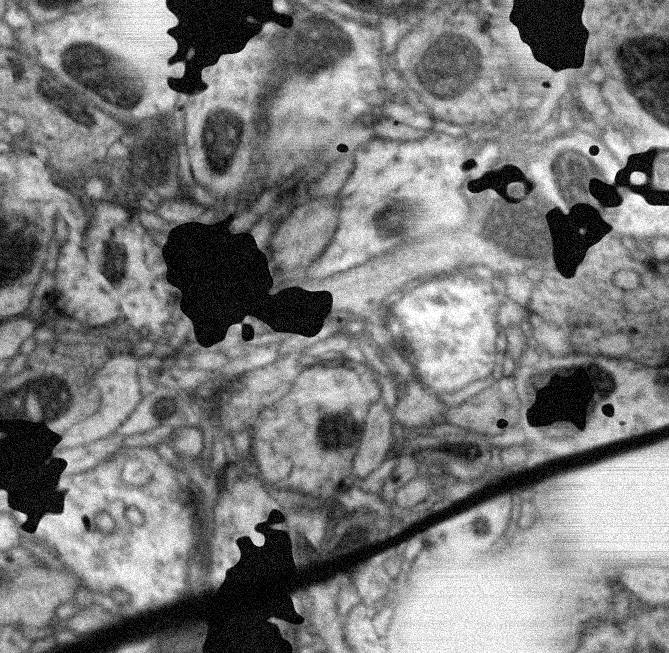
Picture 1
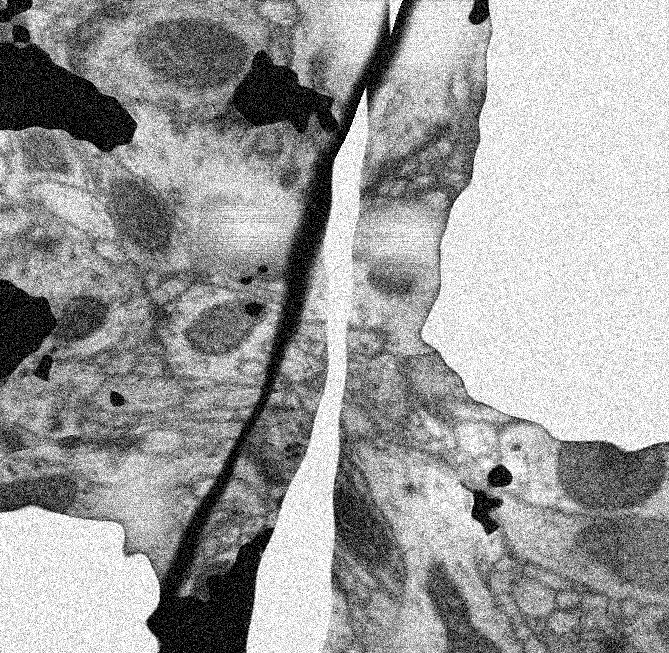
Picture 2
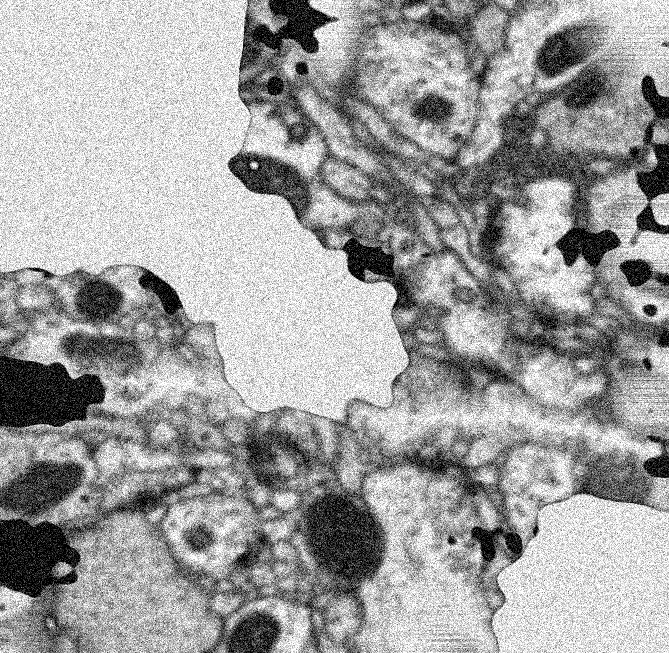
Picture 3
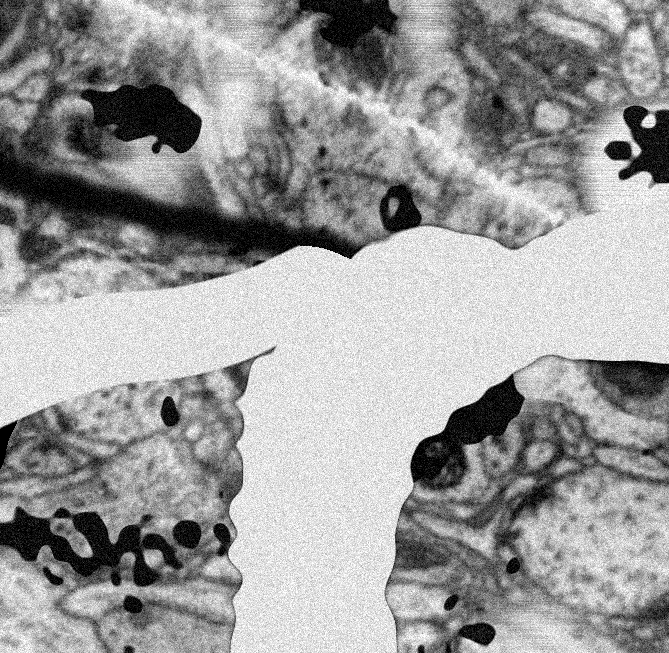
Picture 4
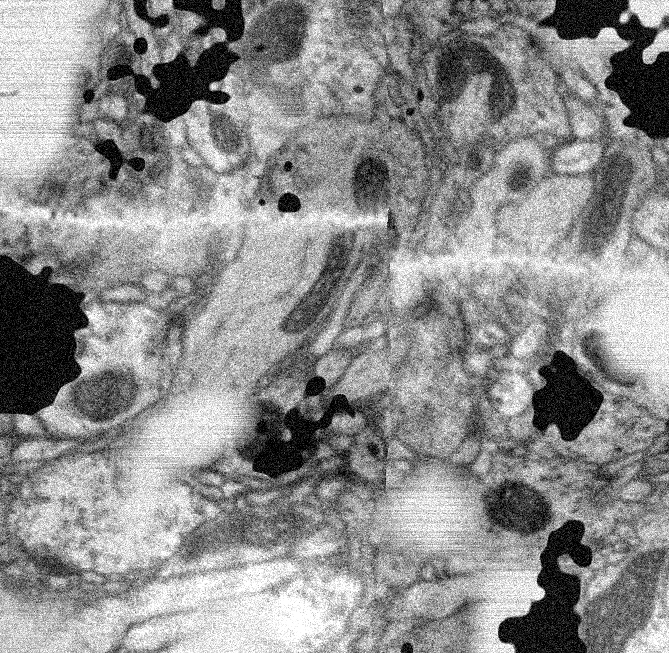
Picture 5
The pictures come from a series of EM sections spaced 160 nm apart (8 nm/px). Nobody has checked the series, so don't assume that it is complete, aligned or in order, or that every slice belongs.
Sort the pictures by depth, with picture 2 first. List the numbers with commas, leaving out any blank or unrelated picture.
2, 3, 1, 4, 5

